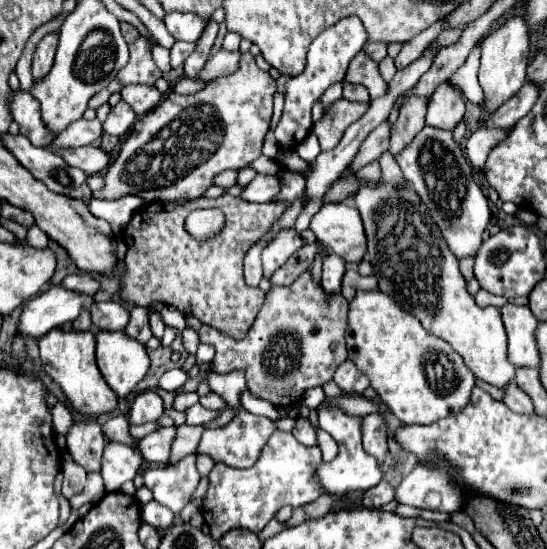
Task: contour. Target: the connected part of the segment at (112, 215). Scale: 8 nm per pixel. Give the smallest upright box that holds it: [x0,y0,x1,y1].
[90,195,142,235]

